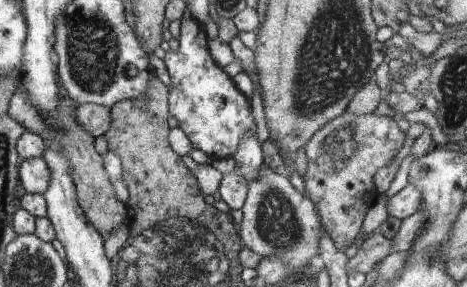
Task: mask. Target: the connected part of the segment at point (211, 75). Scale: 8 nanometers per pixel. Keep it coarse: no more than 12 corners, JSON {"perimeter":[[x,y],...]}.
{"perimeter":[[197,20],[166,52],[171,116],[211,158],[257,134]]}

